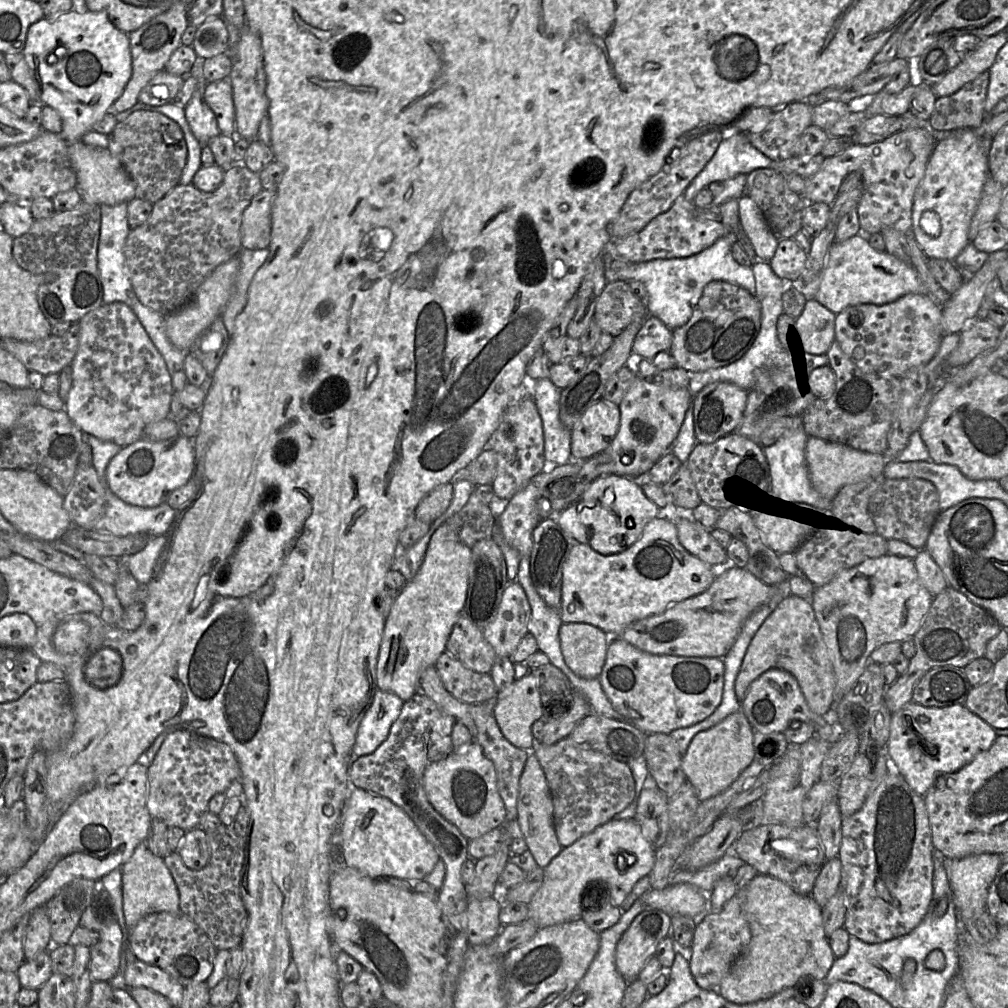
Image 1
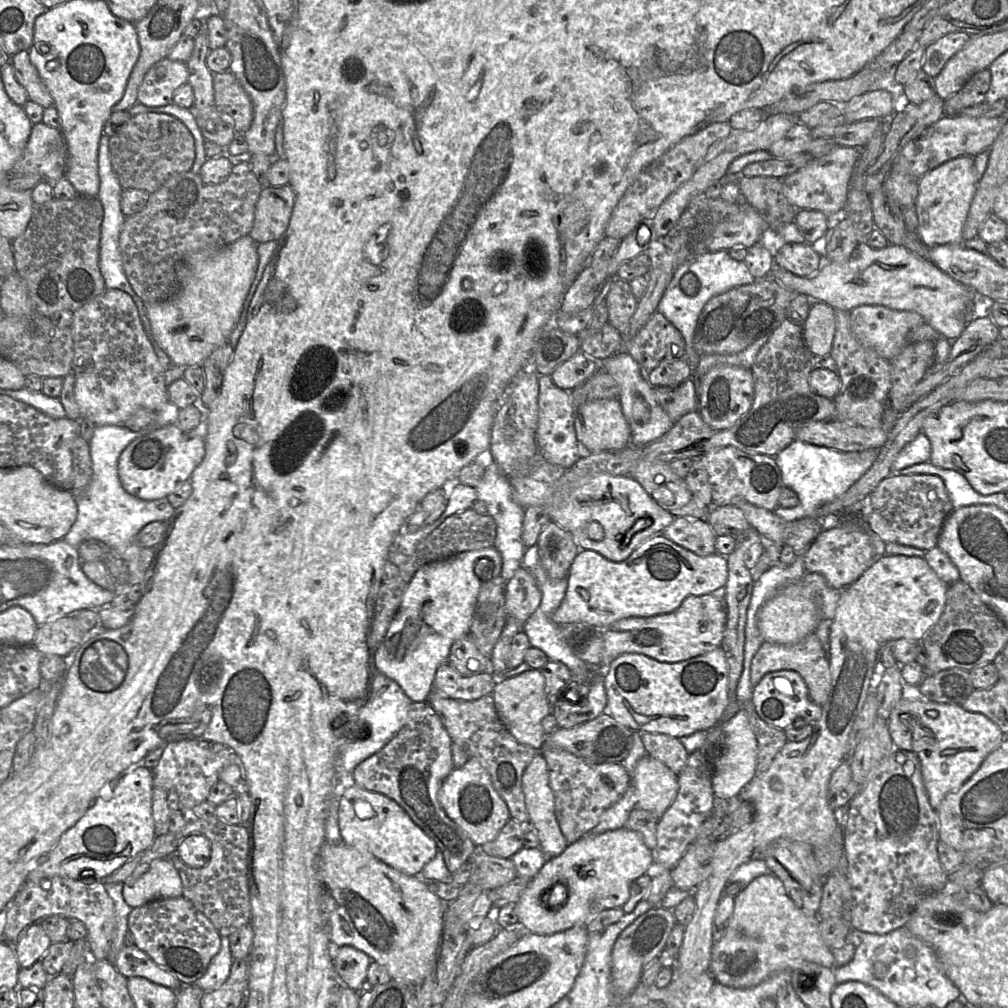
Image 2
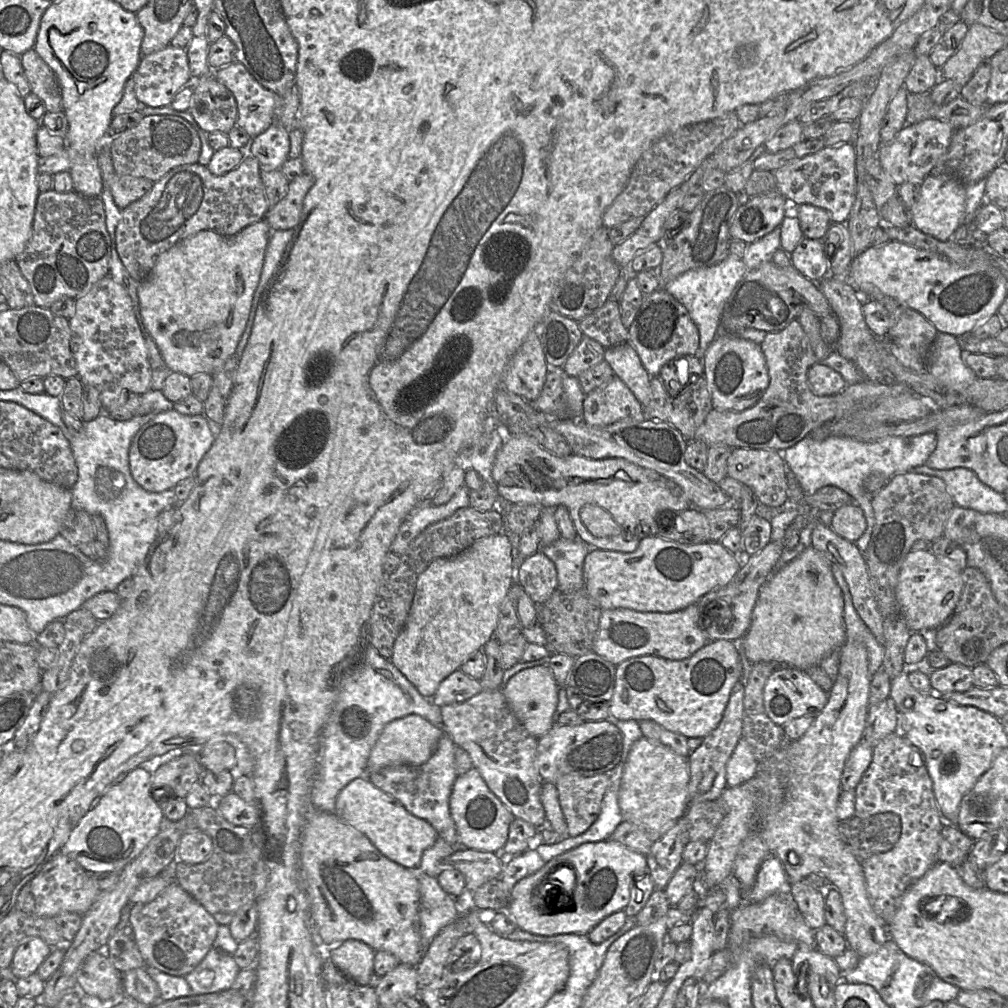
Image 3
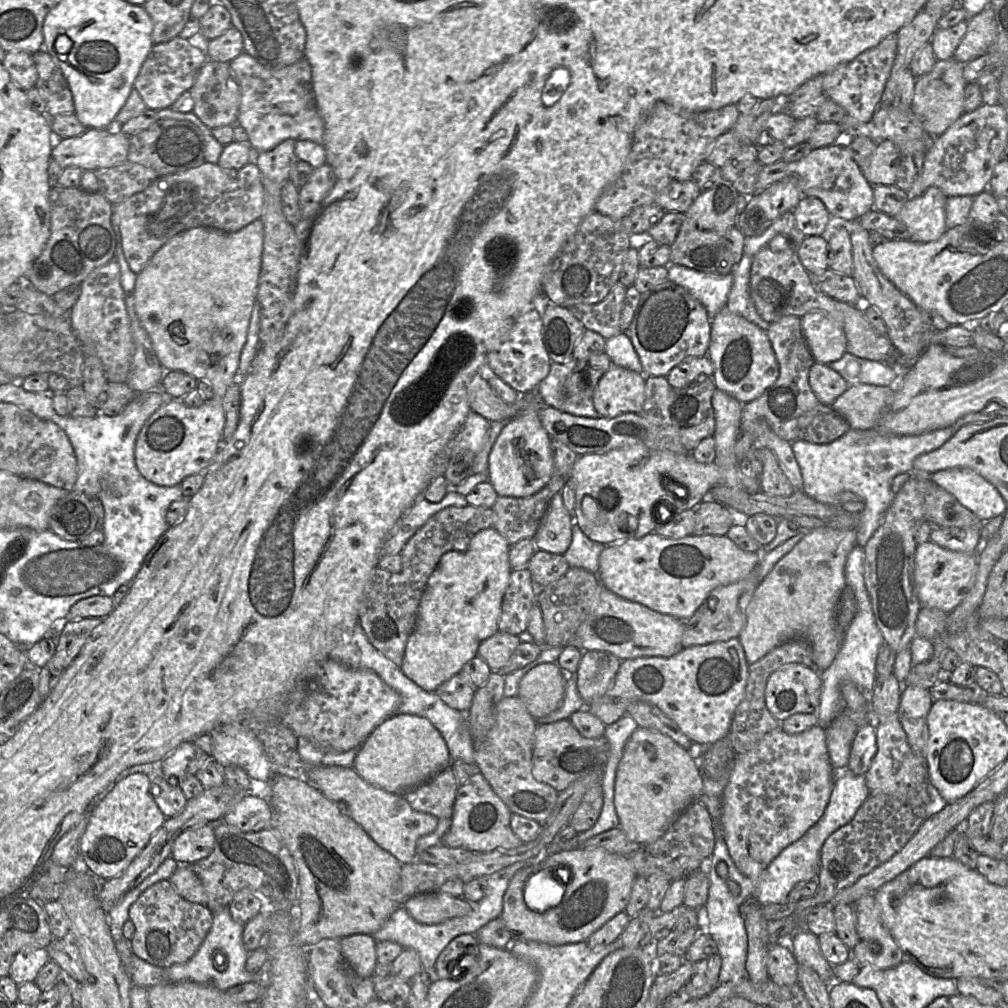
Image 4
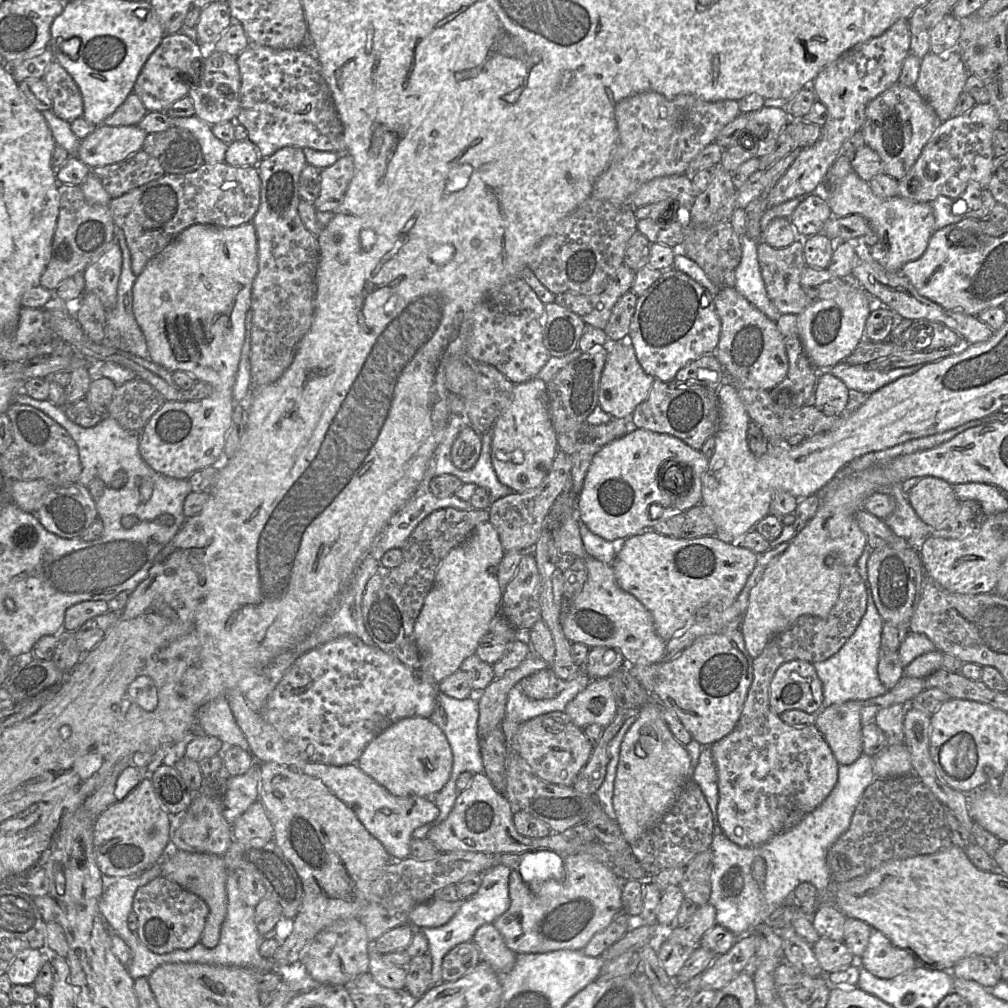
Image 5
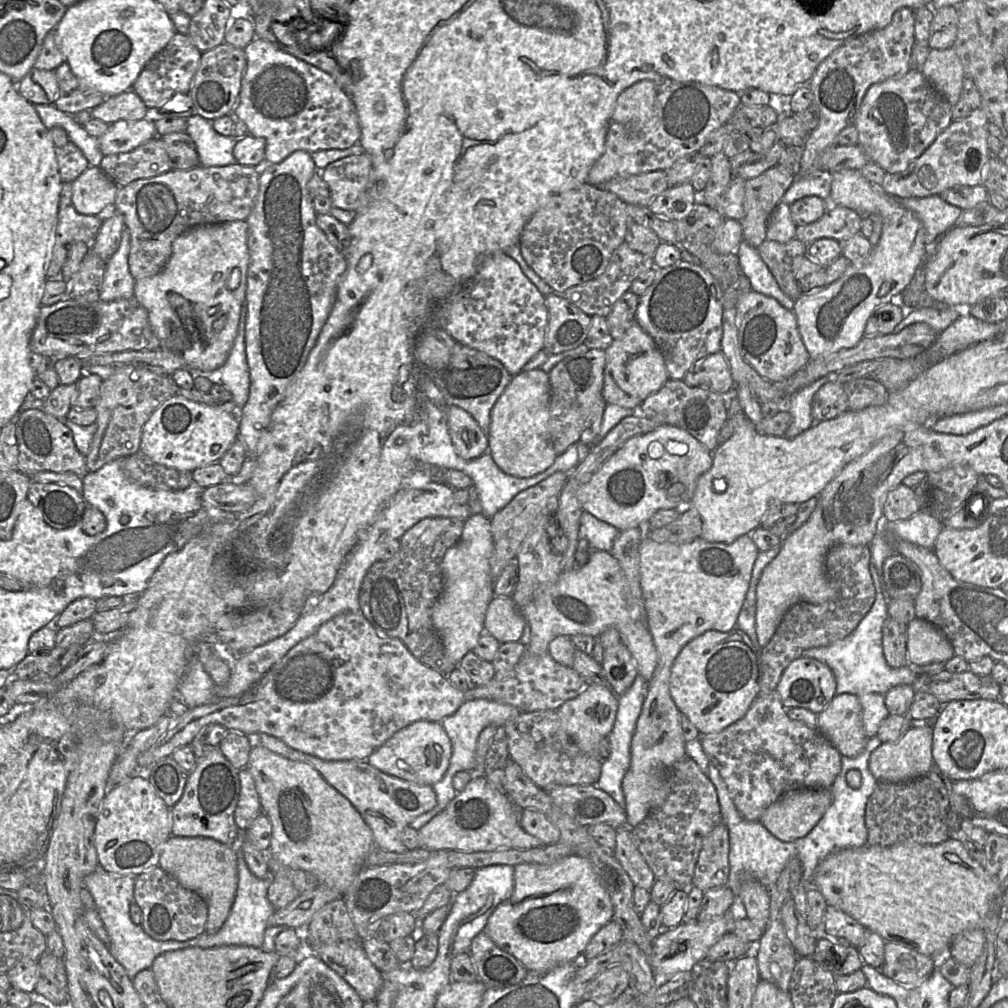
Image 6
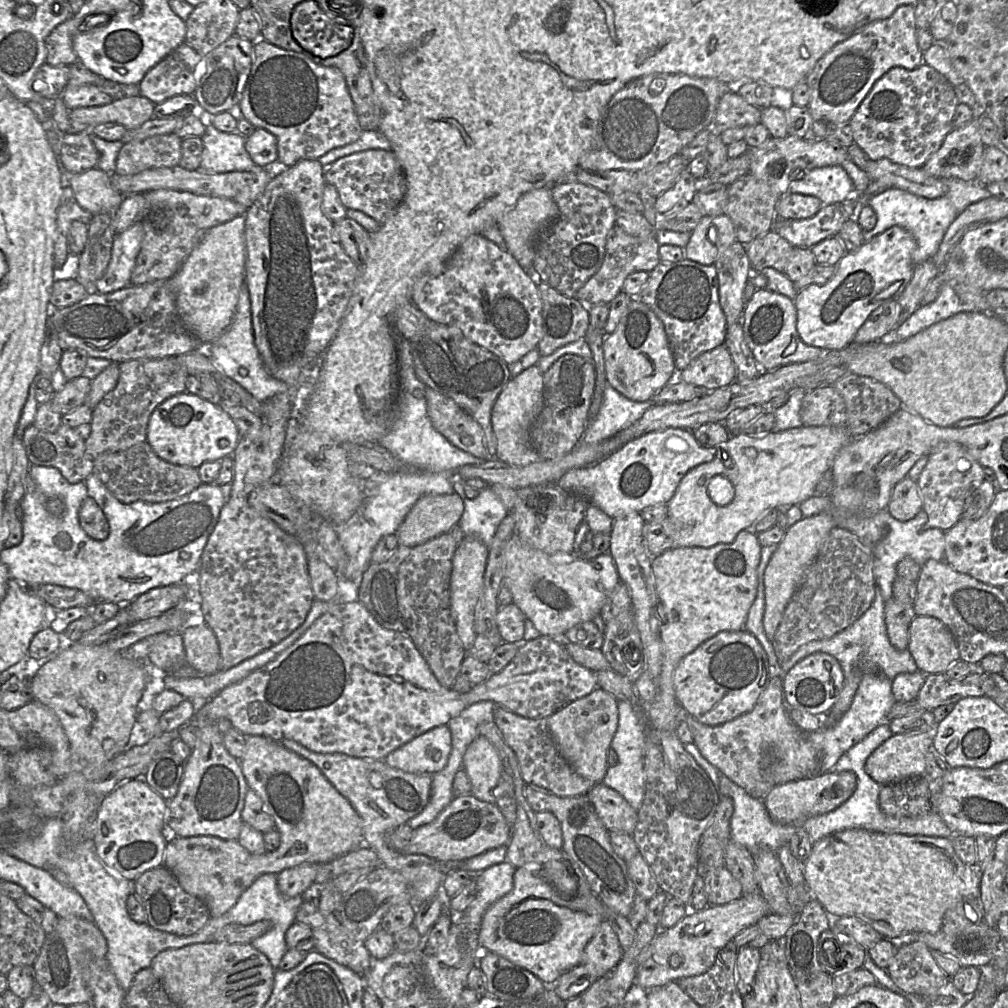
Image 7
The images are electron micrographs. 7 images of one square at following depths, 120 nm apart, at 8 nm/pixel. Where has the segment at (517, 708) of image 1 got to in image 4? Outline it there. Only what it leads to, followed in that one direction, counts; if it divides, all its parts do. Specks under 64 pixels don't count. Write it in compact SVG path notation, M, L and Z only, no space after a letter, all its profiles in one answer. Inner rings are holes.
M542 663L521 679L518 697L535 720L556 711L565 695L565 673L557 663Z

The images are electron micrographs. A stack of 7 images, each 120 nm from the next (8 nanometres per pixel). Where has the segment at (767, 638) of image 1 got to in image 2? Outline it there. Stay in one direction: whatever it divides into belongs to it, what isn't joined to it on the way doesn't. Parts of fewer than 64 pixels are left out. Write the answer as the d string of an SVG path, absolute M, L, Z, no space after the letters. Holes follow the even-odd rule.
M815 633L792 645L764 641L751 663L751 685L756 686L766 674L780 670L799 673L808 687L810 700L821 707L824 705L831 690L831 671L828 655Z

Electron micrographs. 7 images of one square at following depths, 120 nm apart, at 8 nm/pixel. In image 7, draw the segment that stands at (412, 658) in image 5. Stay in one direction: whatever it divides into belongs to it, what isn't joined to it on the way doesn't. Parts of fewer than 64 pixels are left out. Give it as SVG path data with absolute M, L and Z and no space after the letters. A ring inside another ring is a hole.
M451 532L417 546L399 544L386 561L366 568L357 599L382 627L408 635L436 679L447 688L453 688L466 656L450 606L452 559L457 546Z

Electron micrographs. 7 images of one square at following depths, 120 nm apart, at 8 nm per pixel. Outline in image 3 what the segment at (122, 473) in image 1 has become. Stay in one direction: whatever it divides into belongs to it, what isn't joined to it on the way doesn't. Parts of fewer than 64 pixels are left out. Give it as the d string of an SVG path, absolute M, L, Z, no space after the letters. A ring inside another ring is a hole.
M175 409L161 412L146 423L136 433L129 449L129 467L133 479L146 491L160 493L174 489L180 482L193 476L195 471L211 448L215 435L211 432L208 419L203 415L187 416Z

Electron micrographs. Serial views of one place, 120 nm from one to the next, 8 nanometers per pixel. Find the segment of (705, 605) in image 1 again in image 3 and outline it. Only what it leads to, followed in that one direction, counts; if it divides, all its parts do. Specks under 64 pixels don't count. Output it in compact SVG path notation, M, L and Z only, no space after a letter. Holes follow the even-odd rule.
M697 603L669 613L624 608L602 610L592 651L615 666L626 659L645 655L673 661L687 659L710 642L707 634L699 628L699 615Z

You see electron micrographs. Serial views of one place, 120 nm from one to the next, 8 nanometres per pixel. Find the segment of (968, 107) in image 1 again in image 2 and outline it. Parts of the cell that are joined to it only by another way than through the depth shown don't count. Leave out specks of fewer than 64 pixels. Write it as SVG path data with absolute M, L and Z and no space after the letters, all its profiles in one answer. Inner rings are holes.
M989 68L975 73L958 93L944 101L944 116L959 115L963 109L985 102L990 84Z

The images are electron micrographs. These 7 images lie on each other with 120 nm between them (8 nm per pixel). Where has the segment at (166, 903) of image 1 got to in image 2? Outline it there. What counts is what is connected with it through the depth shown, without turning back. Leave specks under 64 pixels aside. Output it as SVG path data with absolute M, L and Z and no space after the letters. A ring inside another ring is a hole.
M170 858L154 859L143 874L126 879L123 886L123 897L132 908L182 893L181 877Z

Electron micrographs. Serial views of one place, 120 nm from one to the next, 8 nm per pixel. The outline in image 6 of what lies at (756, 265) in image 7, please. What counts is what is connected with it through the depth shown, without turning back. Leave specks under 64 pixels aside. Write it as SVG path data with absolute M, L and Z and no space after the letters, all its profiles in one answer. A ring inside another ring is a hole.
M797 238L787 243L765 239L757 251L780 289L793 301L796 301L801 295L795 282L796 263L806 255L807 245Z

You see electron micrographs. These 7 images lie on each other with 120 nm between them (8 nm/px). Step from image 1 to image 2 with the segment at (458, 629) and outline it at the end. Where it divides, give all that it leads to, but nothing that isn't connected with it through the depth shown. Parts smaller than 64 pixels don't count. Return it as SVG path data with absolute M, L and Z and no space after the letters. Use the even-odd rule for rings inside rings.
M470 634L453 642L448 662L463 676L474 676L490 668L490 659L480 652Z

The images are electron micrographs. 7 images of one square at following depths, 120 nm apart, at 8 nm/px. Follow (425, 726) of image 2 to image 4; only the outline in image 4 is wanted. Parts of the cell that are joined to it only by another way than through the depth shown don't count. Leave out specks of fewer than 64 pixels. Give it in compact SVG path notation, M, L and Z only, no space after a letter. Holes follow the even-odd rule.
M452 766L430 780L403 794L410 806L419 812L439 818L452 818L458 783Z

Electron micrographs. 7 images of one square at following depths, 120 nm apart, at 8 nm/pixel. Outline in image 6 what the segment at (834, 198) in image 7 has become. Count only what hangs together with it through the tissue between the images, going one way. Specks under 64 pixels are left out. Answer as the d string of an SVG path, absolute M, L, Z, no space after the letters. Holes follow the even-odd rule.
M813 172L810 175L798 176L783 195L782 202L792 205L796 200L806 196L818 196L829 200L832 174L830 172Z

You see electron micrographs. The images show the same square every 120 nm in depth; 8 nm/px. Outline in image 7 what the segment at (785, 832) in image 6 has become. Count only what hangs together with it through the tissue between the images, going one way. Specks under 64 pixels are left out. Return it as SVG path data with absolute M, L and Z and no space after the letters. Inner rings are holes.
M829 771L777 785L763 799L763 803L773 822L798 824L807 818L828 813L839 807L854 793L856 785L857 777L854 772Z

